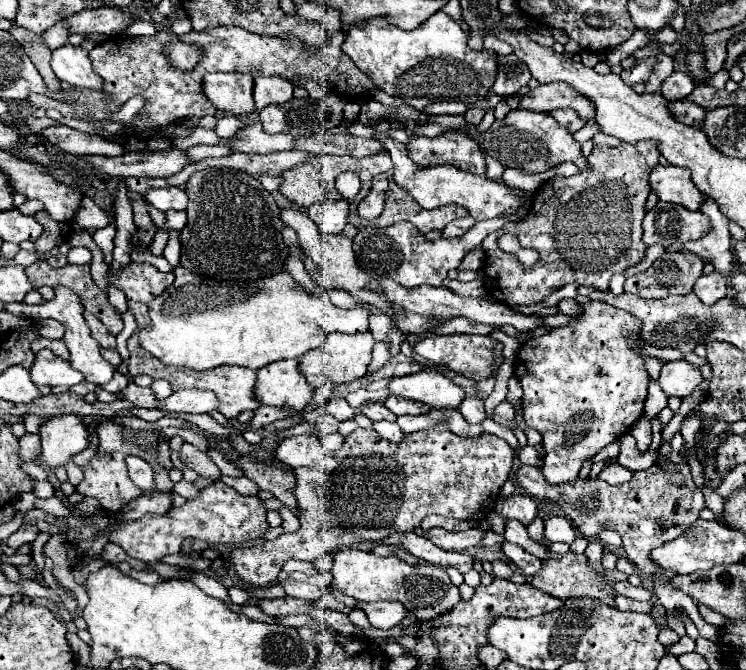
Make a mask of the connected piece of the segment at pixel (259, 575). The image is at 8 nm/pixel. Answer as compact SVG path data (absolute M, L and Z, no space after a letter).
M436 424L434 428L422 432L404 434L404 440L400 444L384 440L376 430L358 428L350 436L346 436L344 446L338 452L324 456L312 466L312 470L310 466L294 468L294 494L298 500L300 528L296 532L282 532L272 542L264 540L254 546L232 548L230 562L240 580L254 588L266 588L276 584L282 564L290 558L316 560L322 554L334 554L352 544L378 544L386 536L398 532L414 532L428 514L452 516L458 520L482 520L494 510L500 488L510 474L514 456L516 450L498 436L486 433L478 438L462 438L452 434L446 424Z

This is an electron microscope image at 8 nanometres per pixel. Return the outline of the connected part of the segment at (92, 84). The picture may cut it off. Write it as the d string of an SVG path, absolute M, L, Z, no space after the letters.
M70 44L52 50L52 70L60 82L78 86L78 88L92 88L102 90L104 82L96 72L92 72L88 50L82 46L74 48Z

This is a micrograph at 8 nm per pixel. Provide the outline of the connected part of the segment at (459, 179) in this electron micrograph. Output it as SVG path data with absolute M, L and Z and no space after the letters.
M382 138L384 148L390 152L394 162L394 180L400 188L404 188L422 208L438 208L444 204L460 204L467 209L475 221L483 221L499 216L510 216L518 212L520 200L514 196L512 188L504 182L490 180L486 176L476 176L472 172L464 172L452 166L428 166L418 168L416 162L408 156L406 144L400 144L390 138Z

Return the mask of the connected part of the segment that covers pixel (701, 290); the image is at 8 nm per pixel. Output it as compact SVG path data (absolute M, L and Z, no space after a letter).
M720 272L700 276L698 282L694 284L694 294L704 304L714 304L714 302L718 302L720 298L724 298L728 294L728 278L722 276Z

